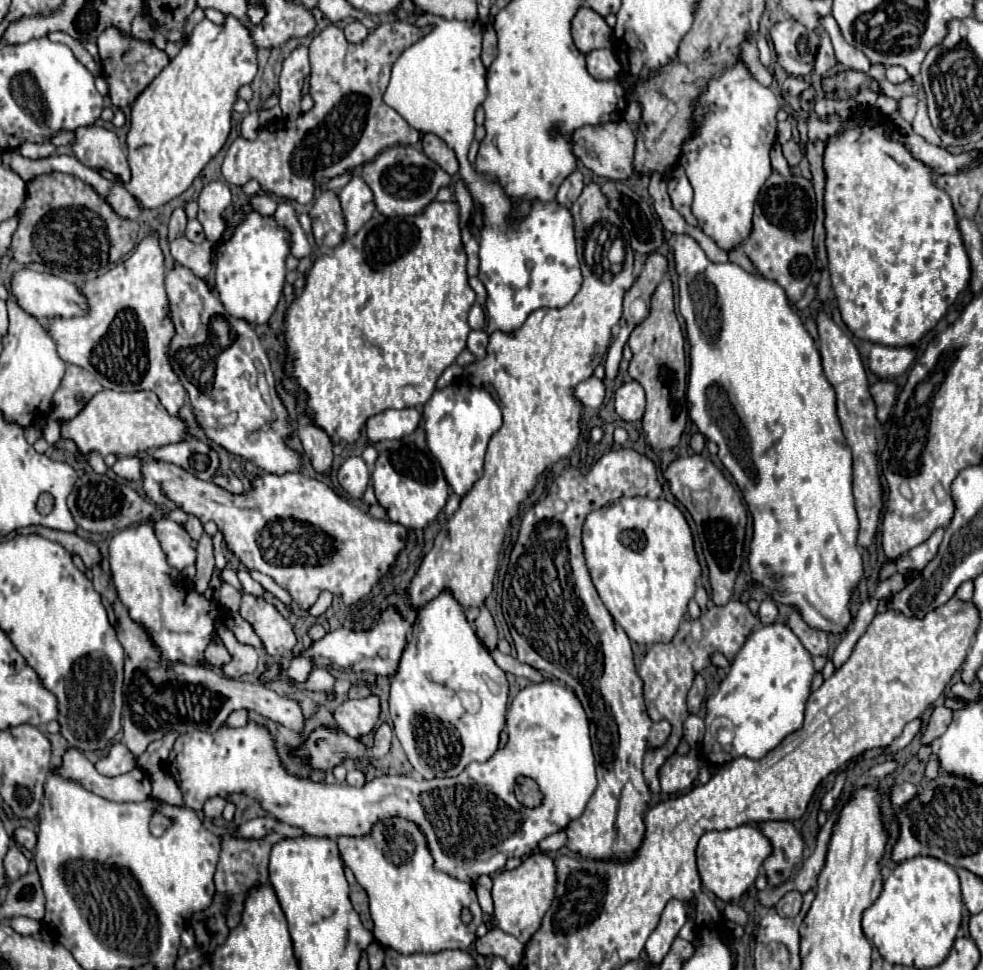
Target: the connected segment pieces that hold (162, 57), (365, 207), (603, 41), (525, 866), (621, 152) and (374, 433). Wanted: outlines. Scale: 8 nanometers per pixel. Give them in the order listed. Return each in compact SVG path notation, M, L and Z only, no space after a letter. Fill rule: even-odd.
M107 27L99 37L97 37L97 45L99 45L99 57L101 57L101 65L103 65L103 77L109 83L109 91L111 91L111 103L115 107L127 107L133 105L133 101L143 93L143 89L153 81L153 77L167 65L169 57L165 51L157 49L153 45L153 41L145 41L145 39L135 39L131 35L125 35L121 29L117 27Z
M353 175L351 181L341 189L339 199L345 211L347 235L355 235L371 219L375 211L373 193L361 175Z
M581 7L573 19L573 39L577 49L587 55L595 49L613 45L613 31L607 27L605 19L591 9Z
M537 851L527 857L517 869L501 871L493 877L493 903L495 903L495 923L501 931L517 937L521 943L527 943L531 935L539 929L545 911L551 907L555 897L555 865L553 861Z
M617 121L617 123L603 123L597 127L581 127L573 131L571 135L571 147L573 155L583 161L587 169L597 173L599 177L605 179L627 179L633 173L631 161L633 161L633 147L635 147L635 135L631 131L631 125L627 121ZM587 149L593 149L597 153L597 159L591 159L587 155Z
M387 409L367 421L369 441L385 441L385 439L403 439L405 435L415 433L421 423L419 409Z

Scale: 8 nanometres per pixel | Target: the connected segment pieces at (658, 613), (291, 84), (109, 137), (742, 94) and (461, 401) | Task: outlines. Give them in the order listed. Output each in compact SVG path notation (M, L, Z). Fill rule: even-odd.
M623 497L587 515L583 525L583 543L593 585L611 617L625 629L627 637L639 645L671 641L685 617L689 599L695 593L695 581L701 575L701 567L693 549L691 529L683 513L665 499Z
M299 45L283 61L283 71L279 77L279 87L281 87L279 105L284 118L295 119L301 115L299 101L307 75L309 75L309 49L305 45Z
M93 125L91 129L77 129L75 135L77 141L73 143L73 151L83 165L91 169L107 169L121 177L121 183L131 181L127 155L113 131Z
M737 61L735 65L723 69L721 77L713 77L705 83L701 95L695 99L693 105L693 135L683 143L679 165L685 169L687 179L695 191L693 201L693 215L699 221L699 227L705 235L709 235L721 249L729 251L751 233L751 217L753 217L753 205L759 195L759 189L771 175L771 161L769 151L777 137L777 115L779 101L775 99L773 91L769 87L763 87L747 69L743 61Z
M453 383L443 389L435 389L431 399L425 403L423 427L427 435L427 447L433 457L443 465L447 483L457 495L463 497L483 475L483 457L489 439L499 431L501 423L501 409L491 393L483 387L471 387L469 383Z

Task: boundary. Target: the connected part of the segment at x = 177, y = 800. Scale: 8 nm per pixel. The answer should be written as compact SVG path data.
M157 771L151 775L151 787L153 787L153 799L167 803L167 805L175 805L175 807L183 807L181 801L181 793L179 787L175 785L173 777L167 771Z

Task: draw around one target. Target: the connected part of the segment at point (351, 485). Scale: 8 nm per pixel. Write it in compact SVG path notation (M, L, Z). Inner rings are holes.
M349 457L341 465L337 479L339 485L351 495L351 498L360 499L369 485L369 469L361 457Z

